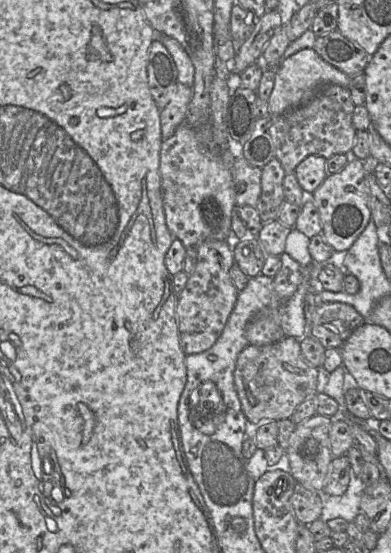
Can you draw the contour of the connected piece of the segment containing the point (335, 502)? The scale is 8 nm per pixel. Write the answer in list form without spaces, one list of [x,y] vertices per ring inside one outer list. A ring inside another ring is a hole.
[[[351,468],[351,480],[346,492],[340,496],[333,496],[320,492],[322,512],[320,519],[327,522],[334,518],[343,518],[347,522],[354,521],[355,517],[362,512],[360,509],[361,499],[364,493],[364,484],[360,477],[353,474]]]

